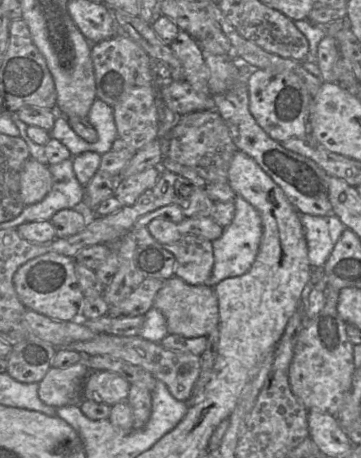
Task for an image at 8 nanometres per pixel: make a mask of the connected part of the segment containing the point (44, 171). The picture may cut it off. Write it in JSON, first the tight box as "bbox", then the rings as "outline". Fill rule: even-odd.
{"bbox":[20,158,52,206],"outline":[[[30,158],[21,172],[20,196],[25,206],[41,201],[52,188],[48,166]]]}

